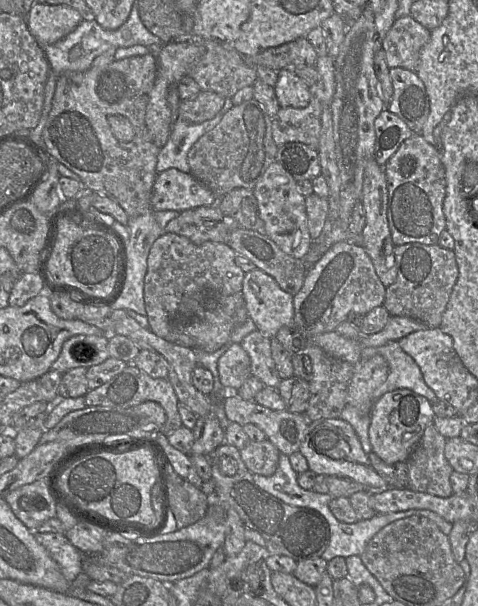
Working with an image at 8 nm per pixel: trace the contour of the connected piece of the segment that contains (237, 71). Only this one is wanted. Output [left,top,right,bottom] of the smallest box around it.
[188,41,257,99]

